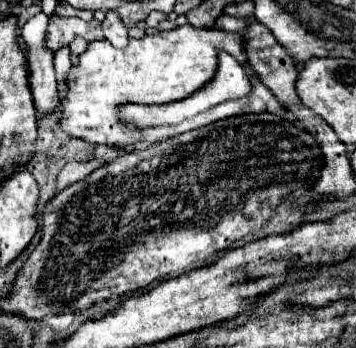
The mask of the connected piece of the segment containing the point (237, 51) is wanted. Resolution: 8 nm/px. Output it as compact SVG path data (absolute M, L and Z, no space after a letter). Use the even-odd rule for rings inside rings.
M189 24L161 32L157 36L145 36L141 40L131 38L129 46L119 50L111 46L107 40L91 42L85 54L79 56L79 66L73 66L69 72L69 94L61 102L59 112L63 114L63 128L73 134L75 138L83 138L91 144L107 144L107 146L133 146L137 142L159 142L165 138L173 138L181 132L195 130L207 126L211 122L239 116L239 114L257 114L257 112L271 112L283 114L283 104L271 94L271 90L261 82L257 72L251 68L245 52L245 36L231 34L213 28L193 28ZM225 50L237 62L241 62L249 74L253 90L245 98L223 102L209 110L207 116L185 120L177 126L169 128L153 128L153 130L129 130L127 126L119 126L119 106L121 104L169 104L181 98L187 98L209 84L217 72L219 52Z

